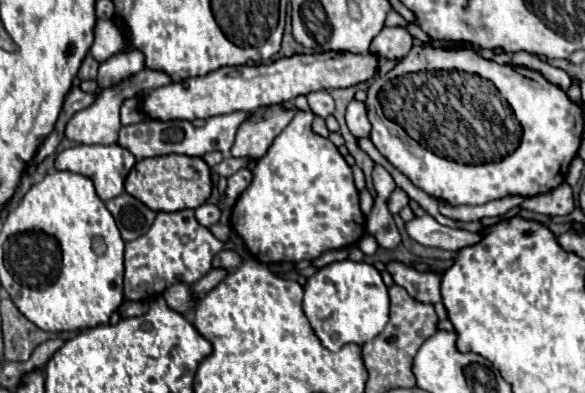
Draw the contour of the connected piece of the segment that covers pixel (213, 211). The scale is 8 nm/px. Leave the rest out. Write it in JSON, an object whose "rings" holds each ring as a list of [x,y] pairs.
{"rings":[[[201,204],[197,210],[195,210],[195,216],[197,216],[197,220],[203,224],[203,226],[213,226],[213,224],[217,224],[219,222],[219,216],[221,216],[221,210],[219,210],[219,206],[215,206],[215,204]]]}

